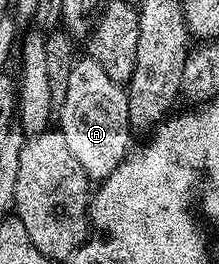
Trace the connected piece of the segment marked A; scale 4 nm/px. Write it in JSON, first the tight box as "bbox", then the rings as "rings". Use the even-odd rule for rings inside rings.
{"bbox":[58,57,132,183],"rings":[[[82,57],[75,60],[72,73],[68,77],[67,96],[58,109],[58,127],[65,134],[68,149],[75,154],[76,161],[89,178],[96,183],[109,178],[116,168],[126,158],[130,146],[132,132],[128,121],[128,101],[125,88],[114,81],[108,73],[104,72],[102,65],[97,65],[89,57]]]}

